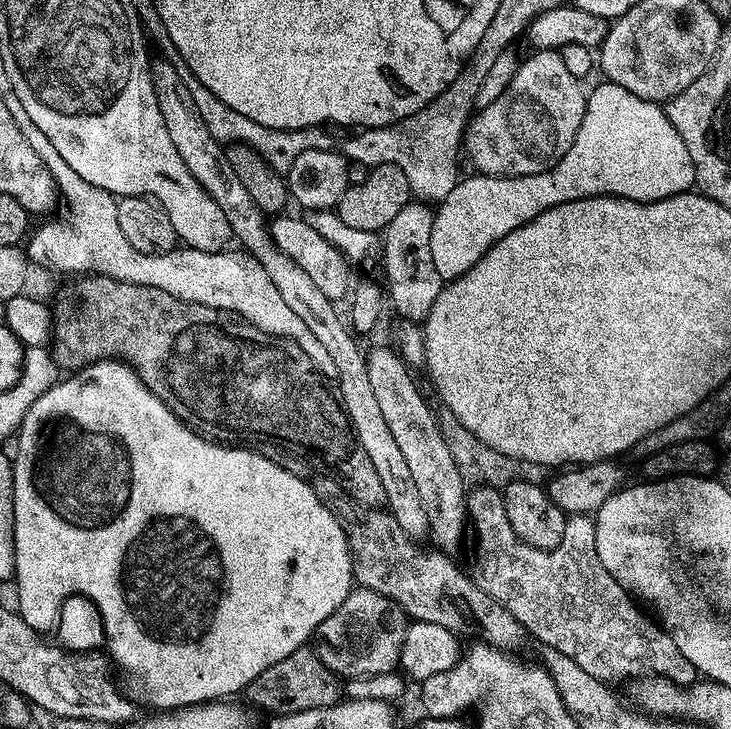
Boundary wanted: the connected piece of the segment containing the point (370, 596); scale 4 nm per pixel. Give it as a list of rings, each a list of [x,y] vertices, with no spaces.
[[[353,587],[342,606],[316,628],[314,647],[324,665],[341,678],[397,671],[404,655],[410,619],[404,608],[374,590]]]

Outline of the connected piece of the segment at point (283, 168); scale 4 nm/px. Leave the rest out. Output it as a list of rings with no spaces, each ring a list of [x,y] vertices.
[[[173,55],[171,57],[172,65],[180,69],[182,78],[186,82],[186,90],[190,90],[190,98],[194,98],[194,106],[198,106],[198,114],[202,114],[202,122],[206,122],[210,134],[221,142],[241,142],[251,146],[256,153],[268,163],[269,168],[276,174],[287,174],[290,166],[294,166],[294,158],[298,154],[306,154],[306,150],[326,150],[330,147],[330,141],[324,137],[325,129],[317,126],[314,128],[295,128],[294,130],[274,130],[246,118],[246,114],[238,114],[238,110],[230,110],[226,102],[222,102],[198,78],[194,78],[194,70],[184,64],[181,56]]]

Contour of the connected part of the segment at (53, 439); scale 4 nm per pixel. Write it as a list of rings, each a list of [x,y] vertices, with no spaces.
[[[52,416],[44,420],[40,428],[40,444],[36,444],[36,453],[32,455],[32,488],[36,488],[36,496],[44,500],[44,508],[60,520],[60,524],[69,524],[76,532],[104,532],[104,528],[112,528],[118,521],[125,520],[133,511],[134,492],[138,490],[136,484],[136,463],[132,460],[132,448],[128,448],[128,440],[120,436],[120,432],[107,432],[104,428],[88,428],[88,424],[80,424],[73,416]]]

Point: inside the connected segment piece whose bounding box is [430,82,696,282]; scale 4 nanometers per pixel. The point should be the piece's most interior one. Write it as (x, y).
(627, 146)

